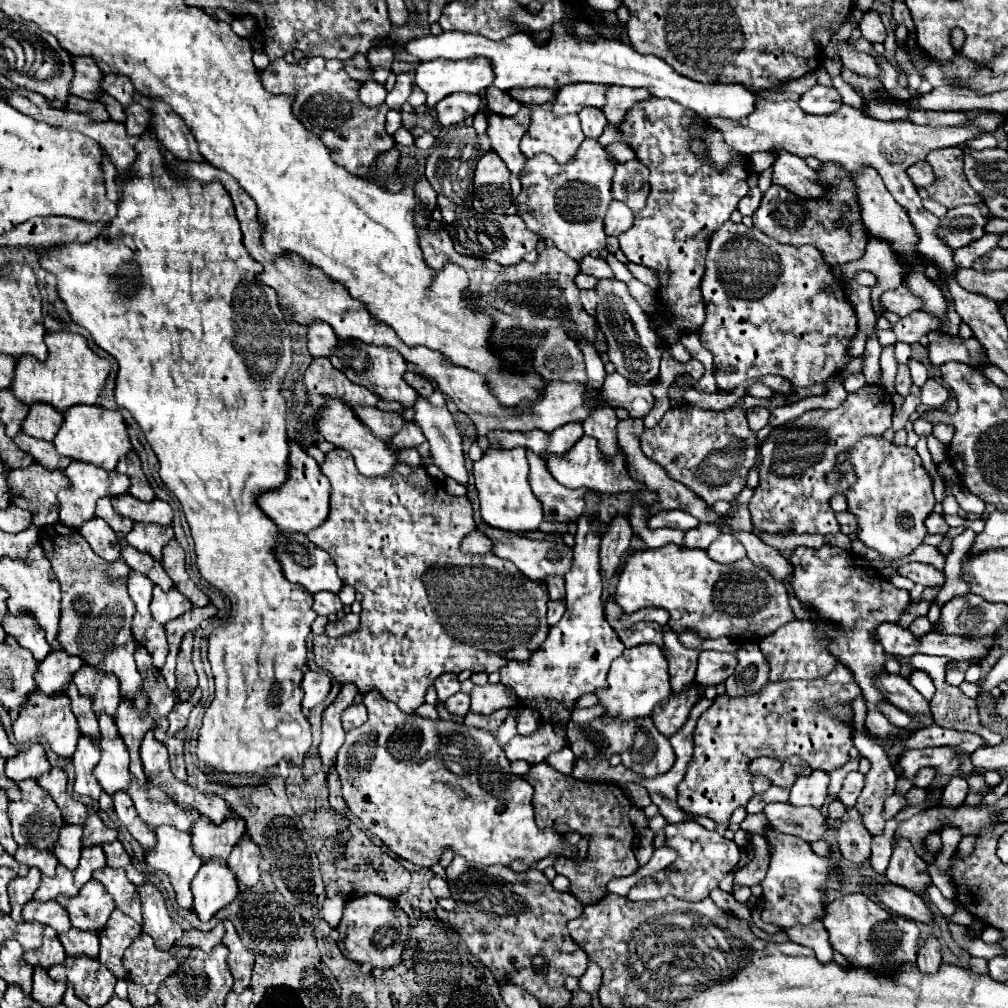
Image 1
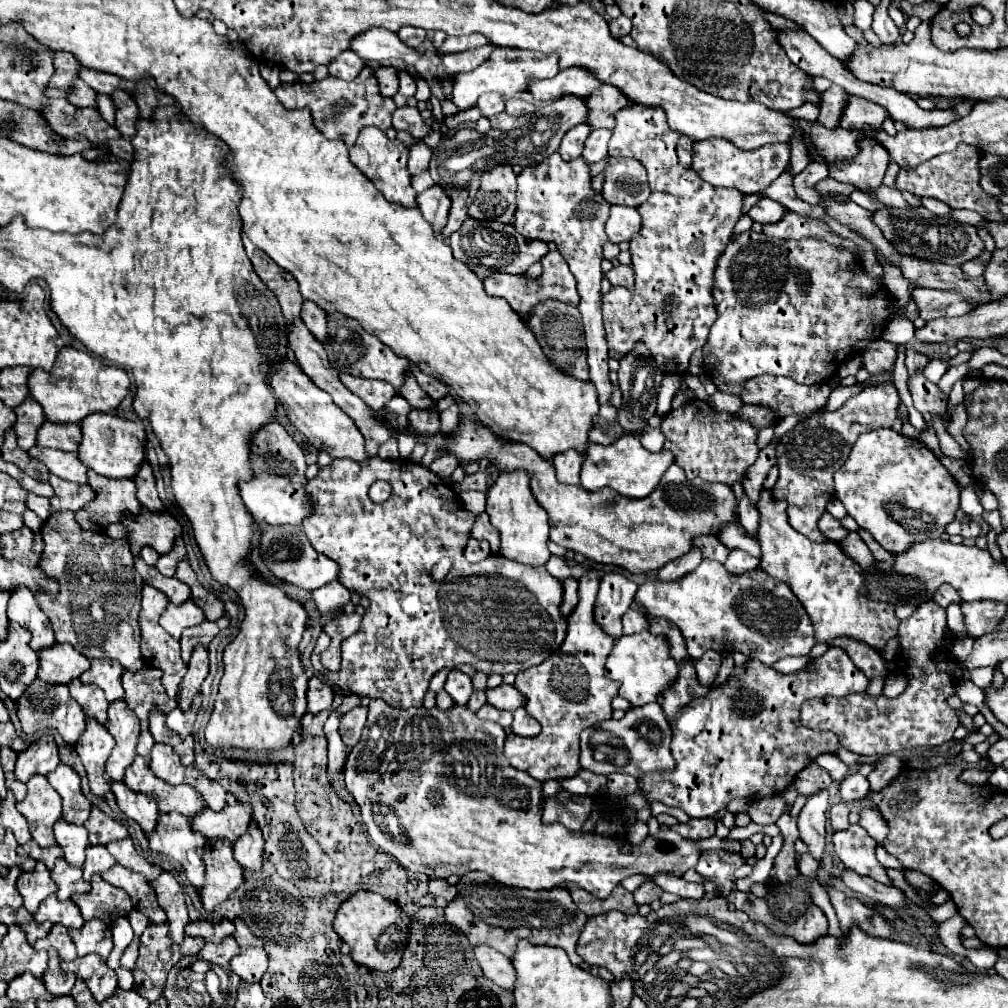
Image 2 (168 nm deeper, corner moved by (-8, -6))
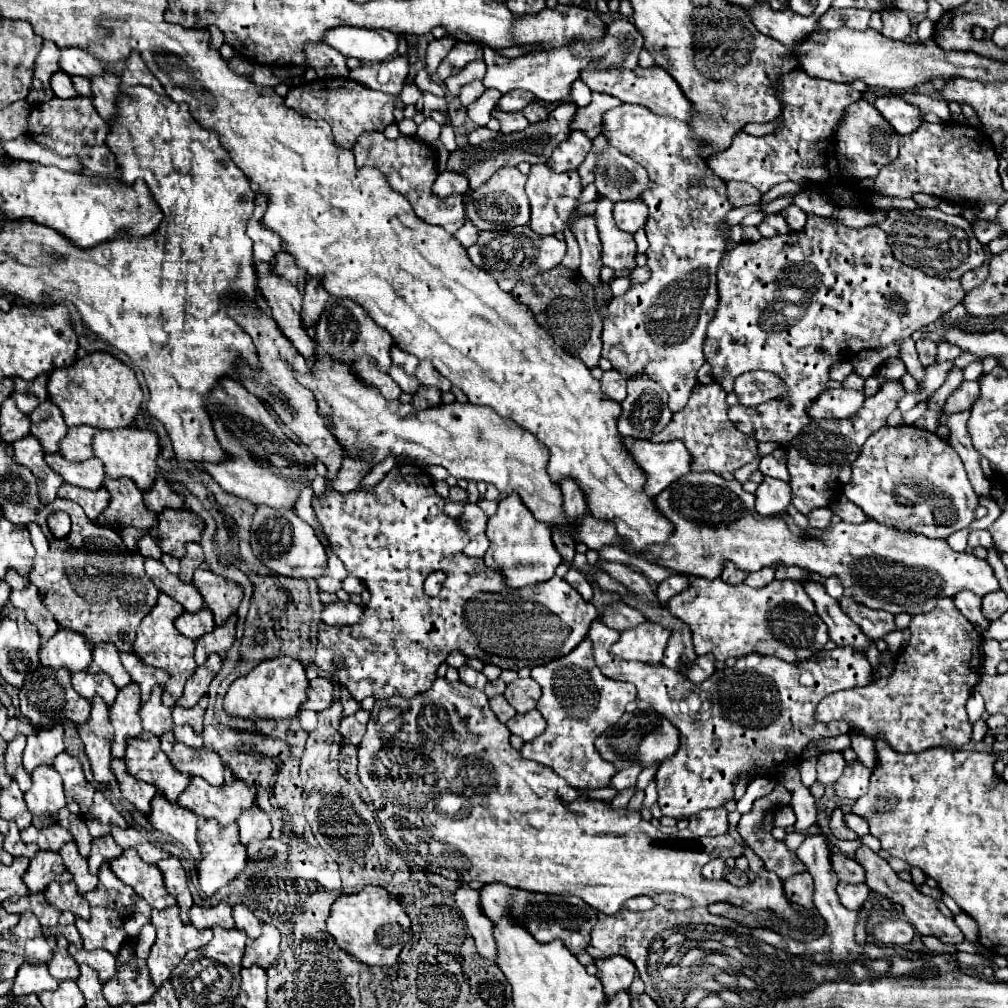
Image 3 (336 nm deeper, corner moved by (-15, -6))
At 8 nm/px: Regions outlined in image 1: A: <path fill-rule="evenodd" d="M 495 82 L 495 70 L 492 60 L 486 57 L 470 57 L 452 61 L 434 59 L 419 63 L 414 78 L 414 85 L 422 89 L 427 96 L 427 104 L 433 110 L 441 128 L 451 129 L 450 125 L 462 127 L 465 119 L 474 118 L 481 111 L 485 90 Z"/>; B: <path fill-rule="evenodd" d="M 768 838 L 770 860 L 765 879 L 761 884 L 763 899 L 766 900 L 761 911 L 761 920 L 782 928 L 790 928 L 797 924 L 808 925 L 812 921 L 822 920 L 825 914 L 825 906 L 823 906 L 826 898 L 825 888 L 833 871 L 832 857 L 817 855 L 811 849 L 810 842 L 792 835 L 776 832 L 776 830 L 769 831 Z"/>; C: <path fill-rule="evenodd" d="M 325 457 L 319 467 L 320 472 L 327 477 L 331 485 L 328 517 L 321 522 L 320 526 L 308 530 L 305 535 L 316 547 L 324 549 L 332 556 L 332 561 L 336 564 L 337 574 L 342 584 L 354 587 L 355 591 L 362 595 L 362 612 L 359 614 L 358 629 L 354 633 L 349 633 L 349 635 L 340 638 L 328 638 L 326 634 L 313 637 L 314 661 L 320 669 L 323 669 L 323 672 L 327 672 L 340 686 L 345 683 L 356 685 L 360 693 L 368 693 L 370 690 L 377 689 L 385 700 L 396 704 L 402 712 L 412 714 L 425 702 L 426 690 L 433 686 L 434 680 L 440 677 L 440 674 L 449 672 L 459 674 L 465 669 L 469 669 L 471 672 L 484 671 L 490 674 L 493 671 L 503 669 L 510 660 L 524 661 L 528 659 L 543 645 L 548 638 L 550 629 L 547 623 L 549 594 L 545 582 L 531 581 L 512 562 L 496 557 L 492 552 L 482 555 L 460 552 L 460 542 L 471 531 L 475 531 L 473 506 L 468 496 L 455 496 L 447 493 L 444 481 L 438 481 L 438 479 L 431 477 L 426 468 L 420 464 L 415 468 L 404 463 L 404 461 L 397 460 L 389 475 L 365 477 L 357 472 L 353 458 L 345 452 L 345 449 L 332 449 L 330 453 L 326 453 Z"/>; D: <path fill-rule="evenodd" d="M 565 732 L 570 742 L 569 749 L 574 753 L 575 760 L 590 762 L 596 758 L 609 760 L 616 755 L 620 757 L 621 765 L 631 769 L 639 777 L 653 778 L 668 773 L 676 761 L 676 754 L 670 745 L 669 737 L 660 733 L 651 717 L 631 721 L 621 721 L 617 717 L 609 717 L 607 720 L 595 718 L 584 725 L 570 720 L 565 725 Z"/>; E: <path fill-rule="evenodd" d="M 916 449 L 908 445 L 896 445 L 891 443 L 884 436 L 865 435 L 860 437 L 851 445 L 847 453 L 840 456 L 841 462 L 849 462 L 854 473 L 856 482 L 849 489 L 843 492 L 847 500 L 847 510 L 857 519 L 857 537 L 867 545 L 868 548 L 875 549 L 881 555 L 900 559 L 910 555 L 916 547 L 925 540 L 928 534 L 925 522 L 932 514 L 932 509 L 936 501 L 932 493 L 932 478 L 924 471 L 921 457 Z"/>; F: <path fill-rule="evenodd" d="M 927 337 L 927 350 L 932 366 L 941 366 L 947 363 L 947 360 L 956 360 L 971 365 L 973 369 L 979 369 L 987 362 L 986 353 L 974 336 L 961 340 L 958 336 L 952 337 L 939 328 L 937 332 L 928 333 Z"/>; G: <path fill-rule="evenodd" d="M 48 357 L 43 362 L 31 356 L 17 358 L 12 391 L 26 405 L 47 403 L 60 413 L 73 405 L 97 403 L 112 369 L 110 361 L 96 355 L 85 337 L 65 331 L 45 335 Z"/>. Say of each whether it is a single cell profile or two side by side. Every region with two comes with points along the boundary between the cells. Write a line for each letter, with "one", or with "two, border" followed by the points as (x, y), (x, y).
A: two, border (483, 95), (472, 92), (453, 92), (441, 99), (433, 109)
B: one
C: one
D: one
E: one
F: one
G: one

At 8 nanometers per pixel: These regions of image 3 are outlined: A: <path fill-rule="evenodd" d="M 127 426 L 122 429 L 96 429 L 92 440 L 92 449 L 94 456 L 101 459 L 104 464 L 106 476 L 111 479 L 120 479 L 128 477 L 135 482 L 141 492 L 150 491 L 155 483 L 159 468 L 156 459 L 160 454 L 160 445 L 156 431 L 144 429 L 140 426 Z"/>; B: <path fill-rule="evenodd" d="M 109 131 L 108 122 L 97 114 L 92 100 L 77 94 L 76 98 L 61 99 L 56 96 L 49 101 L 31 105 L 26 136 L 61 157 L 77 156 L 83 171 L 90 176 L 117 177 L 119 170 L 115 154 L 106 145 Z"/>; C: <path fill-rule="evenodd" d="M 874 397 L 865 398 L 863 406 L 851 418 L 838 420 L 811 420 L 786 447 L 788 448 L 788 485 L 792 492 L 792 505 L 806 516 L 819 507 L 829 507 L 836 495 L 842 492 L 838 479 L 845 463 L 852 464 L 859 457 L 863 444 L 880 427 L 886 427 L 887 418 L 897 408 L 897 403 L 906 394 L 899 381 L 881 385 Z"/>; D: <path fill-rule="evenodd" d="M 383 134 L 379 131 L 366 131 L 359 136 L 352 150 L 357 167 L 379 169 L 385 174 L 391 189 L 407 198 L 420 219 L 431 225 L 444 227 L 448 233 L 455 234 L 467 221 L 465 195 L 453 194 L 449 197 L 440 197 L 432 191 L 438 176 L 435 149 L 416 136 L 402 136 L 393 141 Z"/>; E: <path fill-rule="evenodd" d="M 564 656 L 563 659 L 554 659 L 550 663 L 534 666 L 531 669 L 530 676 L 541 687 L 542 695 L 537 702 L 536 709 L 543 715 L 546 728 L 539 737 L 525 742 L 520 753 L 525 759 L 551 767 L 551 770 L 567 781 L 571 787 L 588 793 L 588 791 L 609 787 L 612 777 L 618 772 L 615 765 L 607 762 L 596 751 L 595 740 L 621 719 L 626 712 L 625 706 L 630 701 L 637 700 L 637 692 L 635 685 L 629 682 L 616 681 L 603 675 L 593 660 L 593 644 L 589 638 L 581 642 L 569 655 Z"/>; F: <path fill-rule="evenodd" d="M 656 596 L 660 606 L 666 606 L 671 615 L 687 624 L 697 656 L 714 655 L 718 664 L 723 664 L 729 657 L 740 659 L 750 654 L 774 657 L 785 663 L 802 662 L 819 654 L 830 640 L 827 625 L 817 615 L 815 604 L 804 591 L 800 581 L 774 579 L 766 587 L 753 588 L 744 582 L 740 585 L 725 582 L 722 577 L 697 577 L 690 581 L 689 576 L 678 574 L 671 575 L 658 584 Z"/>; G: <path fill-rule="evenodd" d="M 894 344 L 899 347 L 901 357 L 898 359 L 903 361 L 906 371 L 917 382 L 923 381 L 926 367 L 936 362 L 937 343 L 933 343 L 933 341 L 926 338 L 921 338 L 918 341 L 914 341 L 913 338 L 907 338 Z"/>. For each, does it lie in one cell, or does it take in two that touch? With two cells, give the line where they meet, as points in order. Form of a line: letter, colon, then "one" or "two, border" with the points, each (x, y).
A: one
B: one
C: one
D: one
E: one
F: two, border (689, 580), (688, 585), (666, 605)
G: two, border (916, 341), (915, 349), (918, 360), (925, 368)

